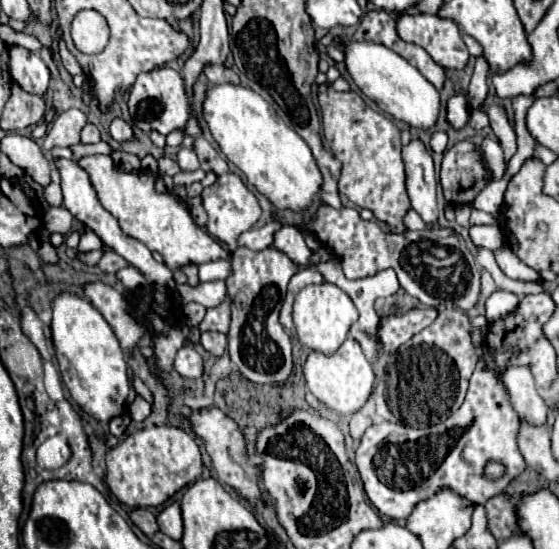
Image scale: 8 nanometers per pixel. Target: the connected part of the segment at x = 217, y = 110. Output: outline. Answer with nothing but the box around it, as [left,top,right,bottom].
[203,85,323,211]

